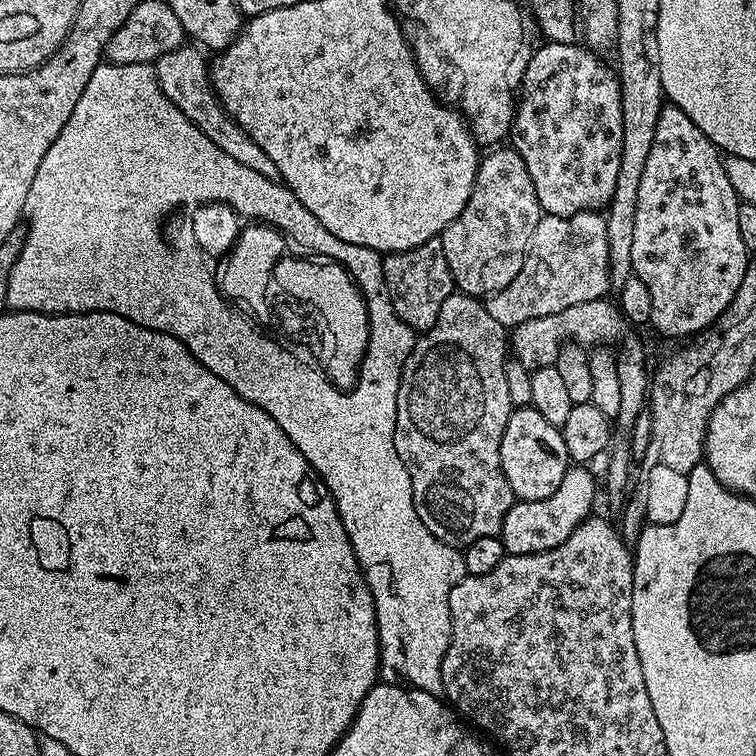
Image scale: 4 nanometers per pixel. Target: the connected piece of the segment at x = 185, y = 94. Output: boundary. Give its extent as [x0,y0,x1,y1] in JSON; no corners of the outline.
[154,46,280,180]

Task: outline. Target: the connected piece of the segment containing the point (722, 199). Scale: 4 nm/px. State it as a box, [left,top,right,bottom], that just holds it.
[633,106,750,336]

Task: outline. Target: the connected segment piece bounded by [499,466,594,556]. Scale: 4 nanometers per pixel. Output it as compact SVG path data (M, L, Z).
M584 466L569 467L567 474L562 478L562 486L558 486L558 490L550 494L550 498L513 503L502 522L499 535L507 555L521 556L545 552L570 538L572 529L586 516L584 492L590 492L594 488L592 476L588 471L589 469Z

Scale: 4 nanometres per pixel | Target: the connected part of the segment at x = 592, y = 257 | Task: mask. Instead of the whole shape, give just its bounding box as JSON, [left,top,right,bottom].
[486,210,610,330]

